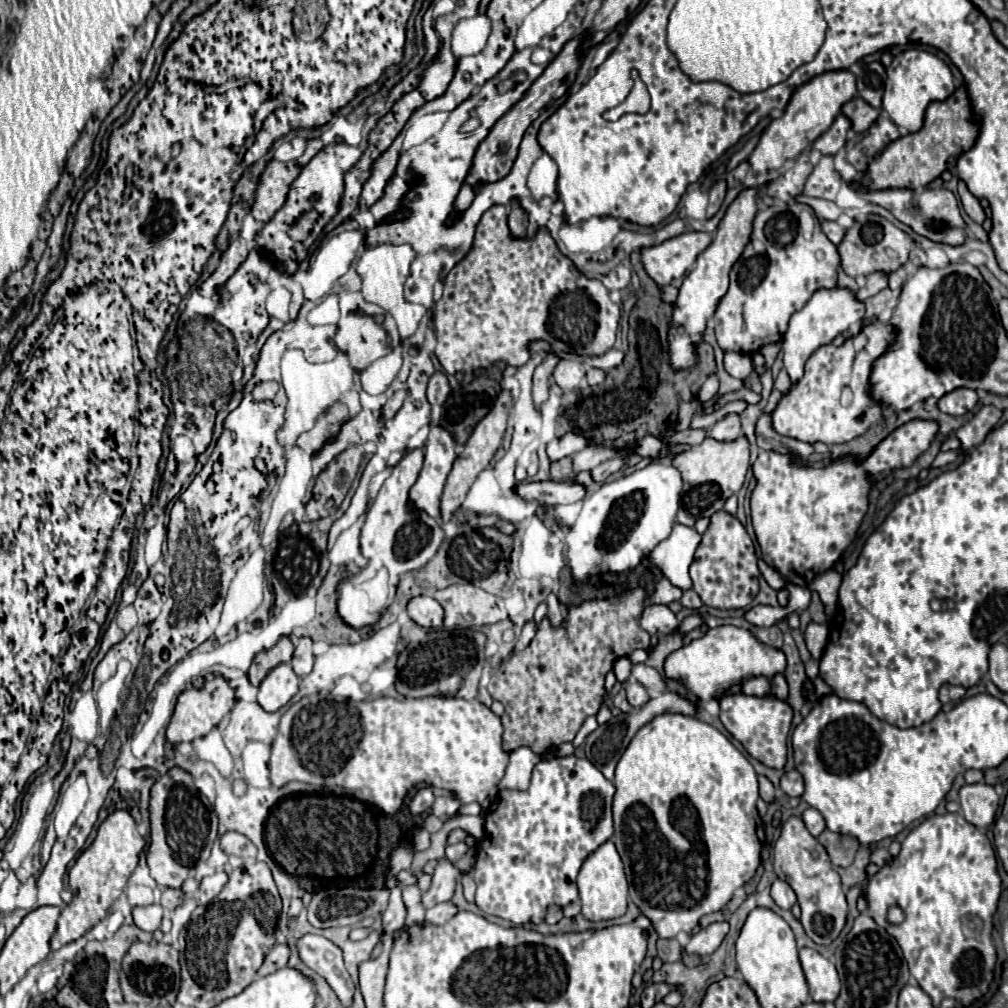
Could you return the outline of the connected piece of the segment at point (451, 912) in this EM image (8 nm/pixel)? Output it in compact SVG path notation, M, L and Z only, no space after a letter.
M436 904L434 908L426 910L426 922L430 922L430 924L446 924L458 912L460 910L454 904Z

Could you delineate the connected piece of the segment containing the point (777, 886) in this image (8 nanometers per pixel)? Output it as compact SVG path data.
M776 878L774 884L772 884L772 898L774 898L774 902L776 902L780 908L784 908L784 910L790 910L790 908L796 904L796 894L794 894L794 890L792 890L784 880L780 880L780 878Z

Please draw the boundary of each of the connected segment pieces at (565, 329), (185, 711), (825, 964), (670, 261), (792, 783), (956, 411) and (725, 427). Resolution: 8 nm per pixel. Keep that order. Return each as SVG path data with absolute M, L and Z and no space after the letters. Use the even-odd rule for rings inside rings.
M492 206L484 212L474 238L474 248L462 258L444 280L442 298L432 308L432 322L436 332L436 358L454 376L456 372L476 372L480 368L490 368L494 362L504 360L510 366L524 366L530 358L530 344L544 340L552 346L556 354L576 354L584 358L602 356L614 348L620 310L610 300L606 286L600 280L590 280L576 266L560 254L556 242L546 230L540 230L534 238L512 240L506 224L506 208ZM590 304L596 304L596 330L590 336Z
M214 676L212 680L208 680L202 688L192 688L192 690L184 690L178 696L178 704L174 710L174 716L168 724L166 730L166 738L170 744L180 744L180 742L192 742L196 738L206 736L216 724L222 722L222 718L226 714L230 714L232 706L234 706L234 690L228 686L228 682L220 676Z
M812 948L800 950L800 962L814 1002L834 1002L840 992L840 980L836 966Z
M686 232L658 246L642 250L642 262L646 272L656 284L666 286L672 278L684 276L696 262L696 258L710 246L712 236L706 232Z
M798 770L786 772L780 780L780 788L788 794L788 796L802 796L804 794L804 778Z
M956 388L938 400L938 408L950 416L962 416L970 412L978 402L978 394L970 388Z
M728 414L726 418L722 418L720 422L716 422L710 428L710 438L714 440L738 440L740 436L740 416L738 414Z

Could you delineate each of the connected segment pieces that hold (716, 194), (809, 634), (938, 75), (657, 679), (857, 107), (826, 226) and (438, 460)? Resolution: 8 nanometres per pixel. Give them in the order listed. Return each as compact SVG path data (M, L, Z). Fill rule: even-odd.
M716 182L712 188L710 188L710 204L708 204L708 212L706 212L706 218L712 218L722 202L724 202L724 194L726 194L726 182Z
M810 622L804 632L804 638L806 638L806 646L814 648L814 659L819 660L824 653L826 640L828 640L828 626Z
M906 50L894 56L890 68L888 68L888 80L884 88L884 98L882 98L882 108L888 112L890 120L906 128L908 132L918 132L922 128L924 112L930 102L942 102L954 94L954 78L950 68L946 66L944 60L938 56L926 52L926 50Z
M646 664L632 666L632 678L638 680L652 696L666 692L666 680L654 668L650 668Z
M854 96L842 106L842 114L850 118L854 132L866 132L870 124L874 124L874 120L880 116L880 110L866 104L860 96Z
M828 220L822 222L822 230L824 230L824 234L826 234L836 246L842 242L842 236L846 234L846 230L844 230L840 224L836 224L836 222L828 222Z
M440 424L430 426L428 444L424 448L424 468L410 490L410 502L434 518L440 518L440 496L454 460L454 436Z

